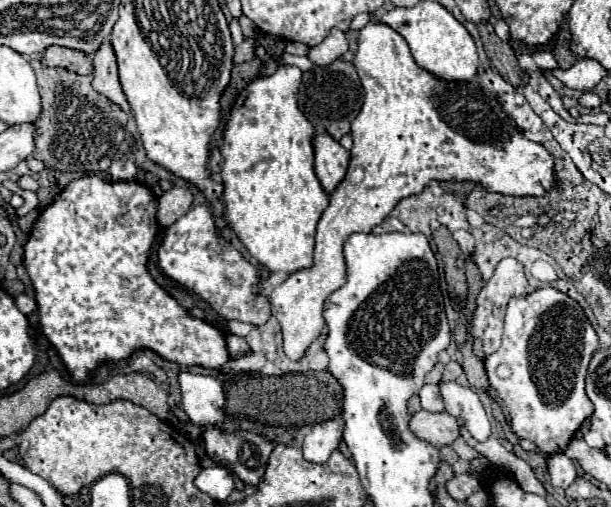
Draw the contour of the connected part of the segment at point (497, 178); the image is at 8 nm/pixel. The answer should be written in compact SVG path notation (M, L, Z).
M370 21L362 27L354 67L364 87L364 105L350 131L354 147L350 151L348 173L330 195L330 205L318 221L314 265L292 273L270 295L274 317L278 319L284 335L284 353L290 359L300 359L308 345L322 333L324 301L332 291L346 283L346 265L342 255L344 241L356 231L370 233L384 221L384 217L390 215L400 199L420 193L430 181L474 181L490 193L510 197L544 197L556 187L554 157L544 145L524 137L522 129L512 123L494 95L484 93L474 81L446 81L418 67L408 51L408 43L394 29L378 21Z

